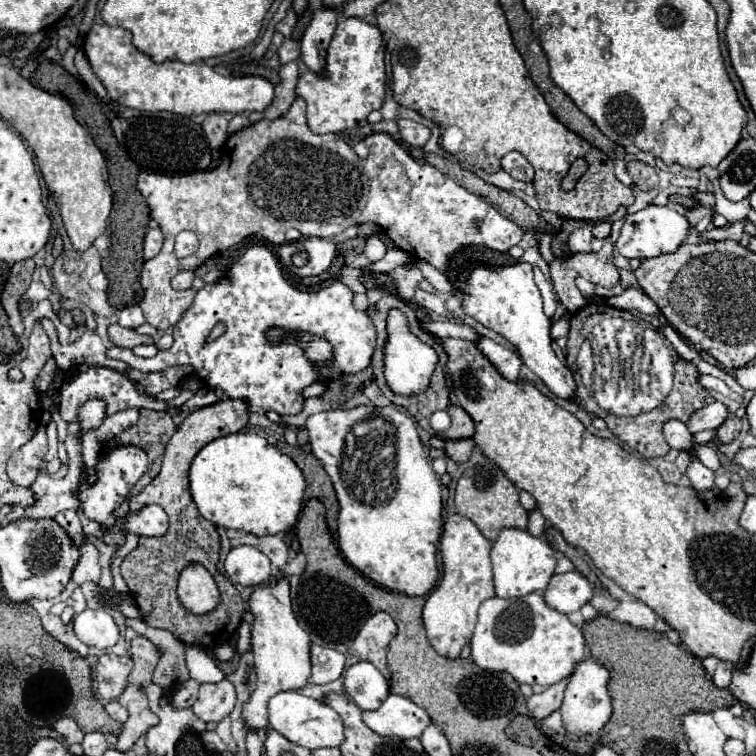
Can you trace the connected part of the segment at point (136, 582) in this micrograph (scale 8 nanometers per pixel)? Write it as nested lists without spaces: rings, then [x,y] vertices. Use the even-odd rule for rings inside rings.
[[[220,400],[212,406],[194,410],[184,418],[184,422],[178,426],[170,442],[166,444],[164,460],[160,474],[134,498],[130,498],[130,512],[140,512],[140,508],[148,504],[158,504],[168,514],[168,532],[158,538],[146,538],[140,536],[138,548],[134,548],[120,564],[120,574],[126,580],[132,598],[138,604],[142,620],[152,628],[170,630],[180,642],[202,646],[202,648],[216,648],[220,644],[226,644],[230,636],[238,630],[244,614],[244,600],[240,592],[234,588],[234,584],[218,572],[218,552],[220,552],[220,536],[216,532],[216,526],[200,516],[188,486],[188,470],[194,460],[194,456],[212,440],[220,436],[228,436],[234,432],[240,432],[248,422],[248,404],[242,400]],[[190,562],[200,562],[208,568],[208,572],[218,582],[222,602],[216,610],[196,616],[188,612],[176,596],[176,582],[178,574],[184,566]]]

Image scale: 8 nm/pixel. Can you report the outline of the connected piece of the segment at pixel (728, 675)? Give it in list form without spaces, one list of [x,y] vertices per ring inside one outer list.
[[[718,662],[718,668],[716,668],[716,674],[714,674],[712,682],[718,688],[728,688],[730,680],[732,680],[732,670],[734,670],[734,666],[730,662]]]

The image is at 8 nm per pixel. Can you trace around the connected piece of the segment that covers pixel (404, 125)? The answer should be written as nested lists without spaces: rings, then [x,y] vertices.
[[[398,120],[398,128],[400,128],[402,140],[412,148],[422,148],[430,138],[430,128],[414,120]]]

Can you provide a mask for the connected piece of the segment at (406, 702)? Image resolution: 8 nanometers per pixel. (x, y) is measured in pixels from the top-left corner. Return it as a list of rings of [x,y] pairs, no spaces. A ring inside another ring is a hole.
[[[390,694],[378,710],[362,712],[362,720],[376,734],[396,738],[420,738],[430,724],[424,708],[416,706],[410,698],[396,694]]]

